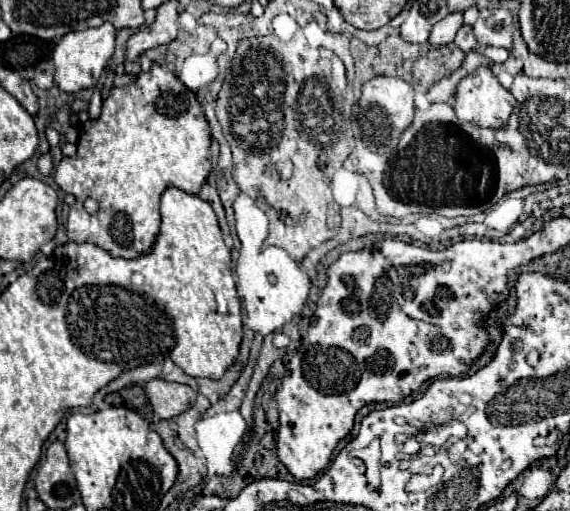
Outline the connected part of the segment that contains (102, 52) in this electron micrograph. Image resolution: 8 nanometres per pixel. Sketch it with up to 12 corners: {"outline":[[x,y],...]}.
{"outline":[[111,23],[67,33],[53,51],[57,87],[93,89],[115,51]]}

